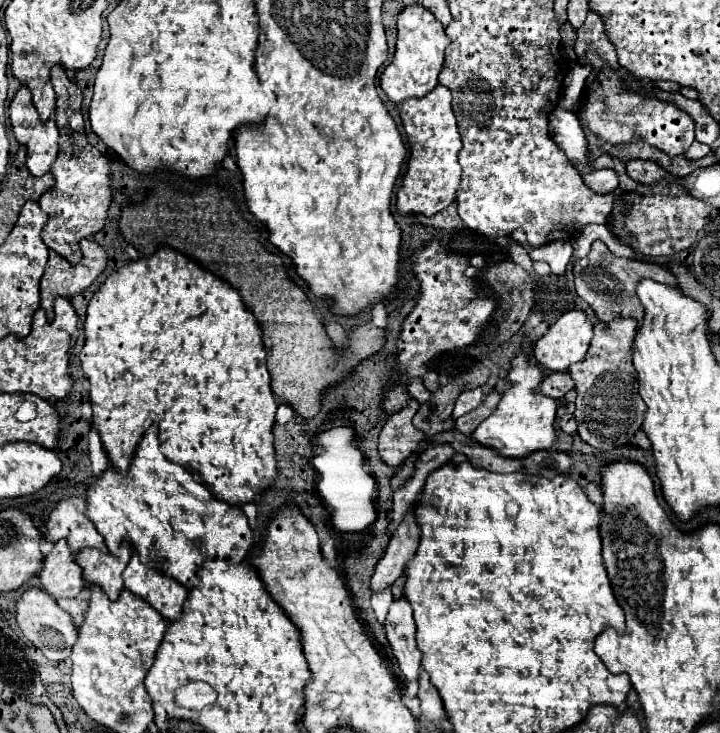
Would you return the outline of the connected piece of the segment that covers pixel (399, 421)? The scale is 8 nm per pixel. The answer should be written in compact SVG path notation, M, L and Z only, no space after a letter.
M412 400L404 410L400 410L396 416L392 416L380 432L380 442L378 442L380 456L392 468L400 466L400 462L408 454L412 454L414 448L418 450L420 442L424 440L422 432L418 428L414 428L414 424L412 424L412 418L419 406L417 400Z

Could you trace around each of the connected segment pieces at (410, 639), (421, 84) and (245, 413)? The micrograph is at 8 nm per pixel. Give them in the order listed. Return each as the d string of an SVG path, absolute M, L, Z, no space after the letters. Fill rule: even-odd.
M404 598L390 606L384 630L406 680L418 682L418 676L422 672L422 652L418 652L414 640L416 626L412 618L412 608Z
M412 4L398 14L398 42L392 62L384 68L380 76L380 86L388 100L402 104L408 98L422 98L432 92L438 84L438 74L444 66L446 48L450 40L444 32L444 26L420 4Z
M158 246L154 254L124 264L100 284L88 302L84 332L86 342L80 362L90 380L92 424L100 432L110 464L126 472L138 440L158 420L158 438L164 456L184 466L218 500L242 506L274 482L272 428L278 404L266 370L262 328L246 312L242 296L230 284L218 280L218 276L182 252Z

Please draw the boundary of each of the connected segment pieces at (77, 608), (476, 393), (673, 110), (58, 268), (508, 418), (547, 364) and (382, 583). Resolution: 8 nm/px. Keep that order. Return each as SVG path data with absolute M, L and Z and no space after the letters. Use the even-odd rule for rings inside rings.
M66 598L66 600L58 600L58 606L62 610L66 610L72 616L74 626L78 626L84 620L84 610L86 610L88 602L86 600L80 600L80 598Z
M472 388L472 390L462 392L458 396L458 400L456 400L456 406L454 406L454 414L452 416L458 418L458 416L464 416L464 414L476 410L482 404L482 400L484 400L482 388Z
M588 10L584 24L576 28L574 52L580 64L592 68L590 76L586 78L584 102L578 108L578 118L584 128L588 128L592 134L614 146L634 140L644 140L646 144L656 146L658 150L670 156L684 154L690 148L690 144L694 142L694 120L684 110L680 110L670 100L658 100L656 96L646 98L642 90L628 90L624 86L624 78L632 78L638 82L642 80L636 78L634 74L628 74L618 64L616 48L610 42L598 12Z
M82 238L80 248L84 256L78 264L70 264L66 258L50 250L50 258L48 258L44 276L40 280L40 298L42 298L40 306L46 312L52 310L56 296L72 298L74 294L80 294L106 268L108 258L100 244L96 244L90 238Z
M522 352L512 360L512 368L508 370L508 380L512 382L512 388L502 394L498 408L470 434L470 438L484 444L486 448L492 448L500 456L510 456L510 458L524 458L536 450L552 448L558 442L558 434L554 428L558 406L554 398L534 392L534 388L538 388L542 380L540 366L534 364L526 352Z
M570 310L562 314L534 344L532 356L546 370L566 370L570 364L580 362L584 358L590 340L592 322L582 310Z
M406 514L402 524L396 528L386 556L378 562L374 576L370 580L372 592L382 592L390 588L406 570L410 560L414 558L414 552L420 542L420 526L416 524L414 514Z

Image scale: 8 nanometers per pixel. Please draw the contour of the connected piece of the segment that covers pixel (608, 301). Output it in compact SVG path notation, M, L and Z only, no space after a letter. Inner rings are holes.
M596 240L592 244L592 250L588 256L584 256L576 266L574 266L574 284L576 284L576 292L580 298L584 298L590 308L596 312L596 316L600 320L610 322L614 316L632 316L638 322L642 322L642 304L636 298L634 286L638 280L642 278L654 278L658 282L664 284L676 284L676 276L670 274L668 270L650 264L650 262L642 262L642 260L634 260L634 258L618 258L616 254L612 254L608 250L608 246L602 240Z

